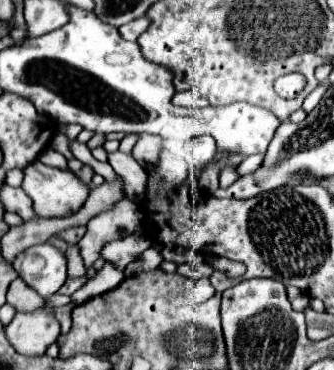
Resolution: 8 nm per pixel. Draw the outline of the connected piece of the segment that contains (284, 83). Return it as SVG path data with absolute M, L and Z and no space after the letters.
M291 73L287 75L281 75L277 81L275 81L275 93L283 99L293 99L297 97L299 93L304 89L306 80L304 76L299 73Z

